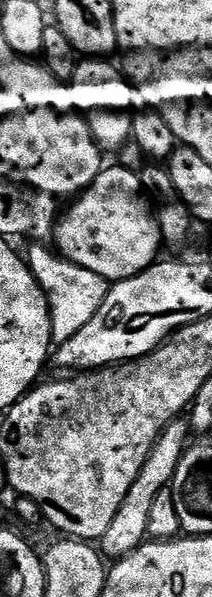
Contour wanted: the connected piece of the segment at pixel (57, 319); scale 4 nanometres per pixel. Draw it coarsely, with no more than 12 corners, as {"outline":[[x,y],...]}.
{"outline":[[48,245],[27,253],[54,343],[91,324],[111,285]]}

